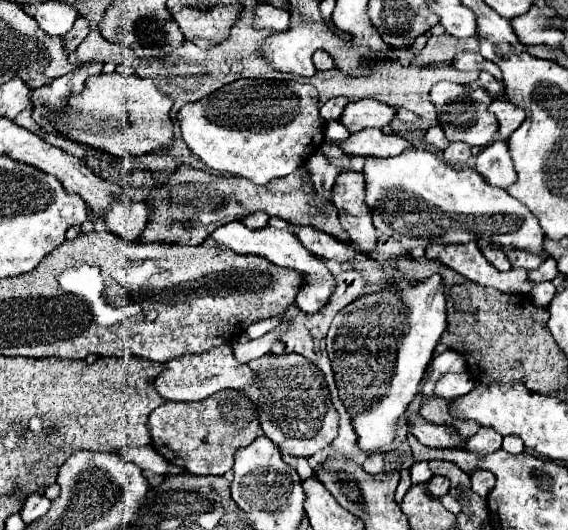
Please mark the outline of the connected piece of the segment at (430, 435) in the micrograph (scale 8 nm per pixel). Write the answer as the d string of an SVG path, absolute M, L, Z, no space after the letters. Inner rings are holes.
M412 413L408 417L408 425L410 425L410 433L426 447L436 447L436 449L450 449L462 443L460 435L456 439L456 435L450 435L446 431L444 425L432 425L428 423L424 417L420 417L420 413Z

